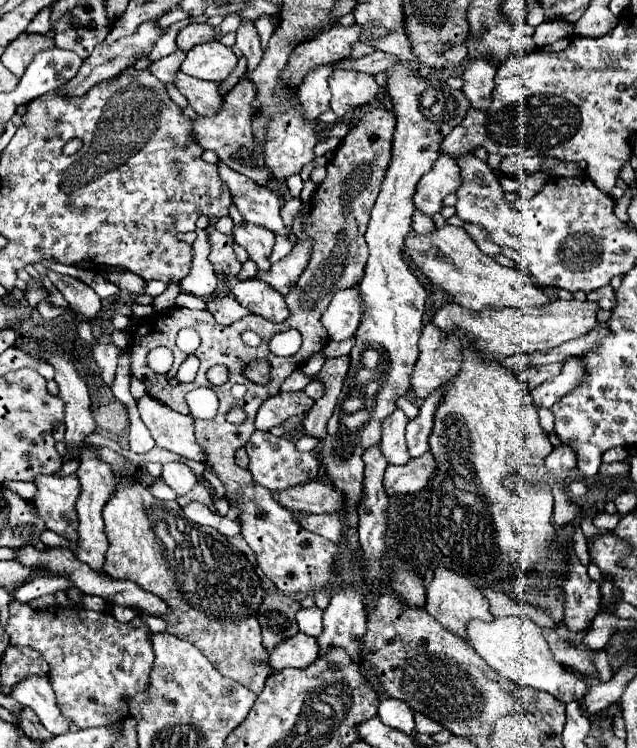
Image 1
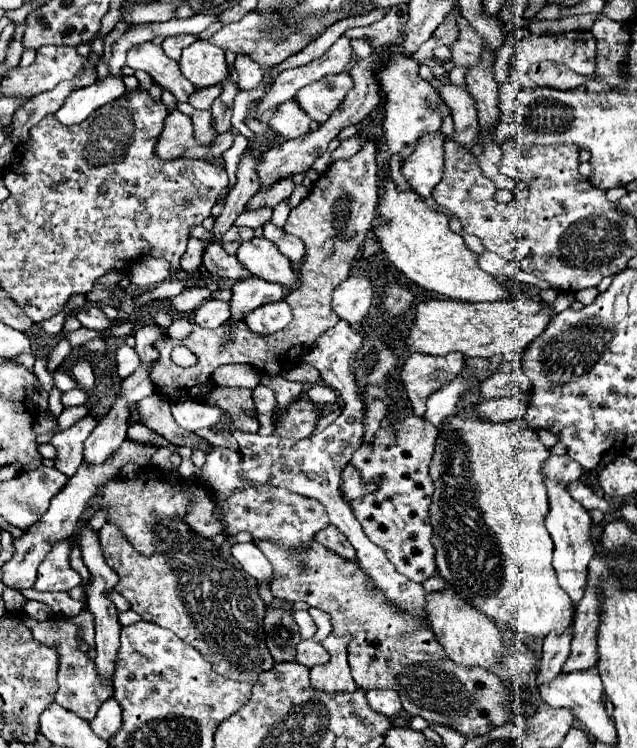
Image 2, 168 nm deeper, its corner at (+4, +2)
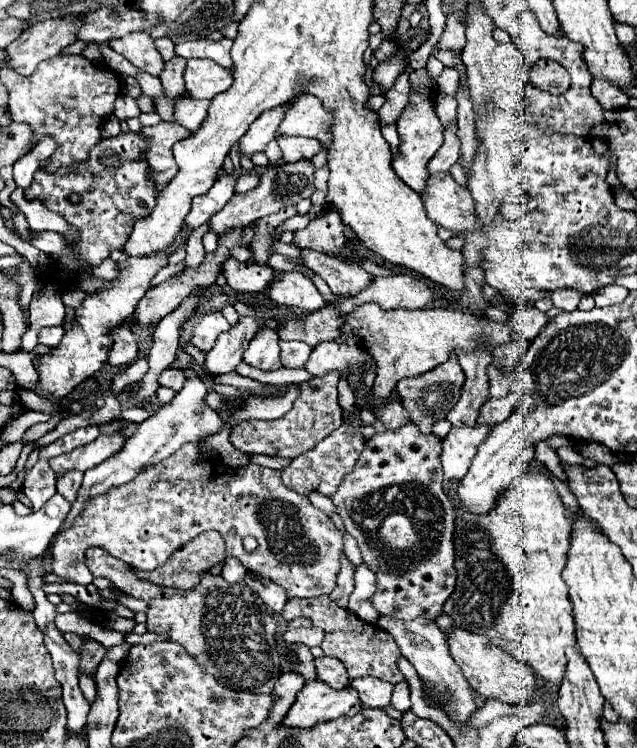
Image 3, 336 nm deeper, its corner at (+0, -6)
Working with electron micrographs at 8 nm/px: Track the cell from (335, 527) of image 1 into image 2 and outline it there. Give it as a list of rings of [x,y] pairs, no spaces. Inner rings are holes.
[[[329,524],[325,530],[317,532],[315,540],[321,542],[323,546],[327,546],[329,550],[337,552],[343,558],[349,558],[349,560],[355,560],[357,558],[355,556],[355,548],[349,544],[349,540],[345,540],[345,536],[337,528],[333,528],[333,524]]]

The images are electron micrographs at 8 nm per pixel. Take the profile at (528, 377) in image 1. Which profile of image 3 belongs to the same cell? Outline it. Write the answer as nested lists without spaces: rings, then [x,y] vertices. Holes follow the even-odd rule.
[[[515,392],[507,394],[505,398],[489,398],[481,406],[477,422],[479,424],[489,424],[489,426],[501,424],[503,420],[507,420],[511,416],[513,408],[517,406],[517,400],[519,400],[519,394],[515,394]]]

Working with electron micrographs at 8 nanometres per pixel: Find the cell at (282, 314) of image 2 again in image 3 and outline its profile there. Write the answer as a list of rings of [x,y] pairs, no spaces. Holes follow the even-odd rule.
[[[259,330],[249,342],[249,348],[243,352],[243,362],[259,370],[277,370],[281,368],[279,360],[279,336],[273,330]]]

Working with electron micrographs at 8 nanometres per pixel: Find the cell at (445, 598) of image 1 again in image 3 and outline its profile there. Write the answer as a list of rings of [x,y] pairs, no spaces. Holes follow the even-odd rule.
[[[453,628],[453,634],[449,636],[447,644],[449,644],[449,652],[453,660],[467,676],[471,688],[477,694],[481,694],[485,700],[499,700],[499,702],[507,702],[515,706],[525,706],[535,696],[537,692],[535,672],[529,666],[517,662],[513,656],[505,654],[501,648],[491,646],[485,636],[477,636],[461,628]]]

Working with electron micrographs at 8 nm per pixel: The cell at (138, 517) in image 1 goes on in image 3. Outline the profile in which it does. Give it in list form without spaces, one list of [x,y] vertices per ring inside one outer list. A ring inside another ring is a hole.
[[[89,548],[85,554],[85,566],[97,578],[111,580],[121,592],[137,596],[149,604],[147,630],[167,634],[173,642],[181,644],[203,668],[213,674],[221,684],[233,690],[247,690],[259,694],[271,694],[275,680],[279,678],[279,654],[275,648],[275,620],[263,612],[253,596],[251,588],[241,584],[227,584],[221,576],[205,572],[201,582],[191,592],[177,588],[161,588],[153,582],[137,580],[129,566],[101,548]]]

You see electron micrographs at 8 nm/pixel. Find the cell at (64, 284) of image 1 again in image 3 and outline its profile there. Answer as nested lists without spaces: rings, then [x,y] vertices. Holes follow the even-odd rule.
[[[123,324],[123,326],[115,328],[111,336],[113,336],[115,344],[113,344],[113,350],[109,352],[107,362],[111,366],[117,366],[117,368],[131,364],[137,358],[137,342],[135,342],[133,332],[129,328],[125,328],[125,324]]]

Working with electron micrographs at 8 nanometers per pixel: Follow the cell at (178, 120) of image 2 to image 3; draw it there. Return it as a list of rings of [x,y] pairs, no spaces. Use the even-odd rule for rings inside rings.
[[[161,122],[157,126],[143,126],[141,136],[149,142],[145,148],[145,160],[149,164],[149,178],[161,186],[167,184],[177,174],[177,164],[171,152],[171,146],[185,136],[191,136],[189,130],[177,122]]]

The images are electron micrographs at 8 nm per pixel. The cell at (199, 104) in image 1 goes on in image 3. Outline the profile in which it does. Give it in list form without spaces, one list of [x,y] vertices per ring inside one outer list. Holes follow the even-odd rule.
[[[131,32],[129,36],[109,40],[107,42],[117,54],[125,56],[133,66],[149,72],[151,76],[159,76],[165,62],[157,52],[153,38],[147,32]]]

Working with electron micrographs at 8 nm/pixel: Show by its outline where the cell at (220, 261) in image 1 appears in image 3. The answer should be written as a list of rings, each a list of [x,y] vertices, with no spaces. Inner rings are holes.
[[[229,258],[225,262],[225,276],[227,276],[227,284],[233,290],[257,294],[257,292],[263,292],[271,284],[275,270],[269,266],[259,266],[253,260],[237,262],[235,258]]]

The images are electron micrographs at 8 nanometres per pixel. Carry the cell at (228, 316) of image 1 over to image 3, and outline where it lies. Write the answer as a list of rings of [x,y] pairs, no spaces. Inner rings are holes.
[[[209,312],[195,326],[191,344],[195,344],[195,348],[199,348],[203,354],[207,354],[213,348],[219,334],[227,332],[229,328],[231,328],[231,324],[225,320],[225,316],[221,312]]]

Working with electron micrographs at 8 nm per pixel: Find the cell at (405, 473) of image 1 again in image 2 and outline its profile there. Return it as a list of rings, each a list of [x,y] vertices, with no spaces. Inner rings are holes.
[[[347,464],[347,468],[341,472],[341,498],[351,504],[353,500],[361,500],[367,494],[373,494],[381,486],[381,478],[365,480],[353,464]]]

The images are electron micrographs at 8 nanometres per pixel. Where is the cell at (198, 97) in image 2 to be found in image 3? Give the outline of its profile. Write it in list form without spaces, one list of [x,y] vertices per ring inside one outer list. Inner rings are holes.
[[[179,98],[175,102],[175,114],[173,120],[187,128],[189,132],[195,132],[195,128],[201,126],[203,118],[207,116],[209,100],[193,100],[193,98]]]

